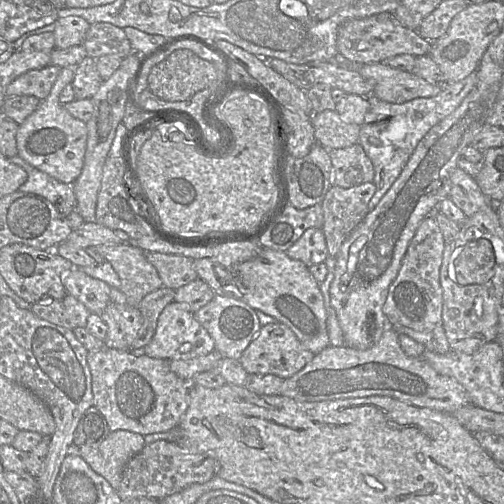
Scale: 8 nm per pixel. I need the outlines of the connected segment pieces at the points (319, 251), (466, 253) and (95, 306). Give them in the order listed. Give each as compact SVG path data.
M308 228L285 252L290 258L303 262L308 268L323 263L328 257L328 249L322 228Z
M472 240L462 247L454 262L454 281L462 286L483 284L496 274L495 261L495 252L489 240Z
M79 267L61 274L68 295L80 301L91 314L102 315L110 302L111 287L102 280L90 277Z

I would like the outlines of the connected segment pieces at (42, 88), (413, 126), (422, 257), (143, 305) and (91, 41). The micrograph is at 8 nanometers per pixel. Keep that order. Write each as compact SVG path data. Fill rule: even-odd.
M51 64L41 69L29 70L7 86L6 95L34 96L42 101L49 95L60 71L61 67Z
M474 71L458 82L442 85L441 91L436 96L415 98L401 104L380 101L372 95L363 96L369 98L371 110L367 122L361 125L359 143L374 166L373 182L376 186L376 191L368 204L369 211L375 209L399 177L419 141L434 125L450 115L461 104L475 87L476 82L477 74Z
M427 216L419 224L409 243L399 272L389 287L386 301L382 307L389 326L405 327L423 332L442 325L440 267L444 248L444 238L435 218Z
M166 287L147 294L139 304L139 311L143 318L138 335L130 344L129 351L142 351L151 341L156 331L158 318L164 308L174 301L176 290Z
M103 22L90 24L82 46L91 58L109 54L126 57L133 52L124 30Z

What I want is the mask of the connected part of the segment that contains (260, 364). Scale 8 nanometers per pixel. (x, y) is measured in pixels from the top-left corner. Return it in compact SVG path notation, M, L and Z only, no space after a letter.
M276 321L261 327L239 361L249 375L273 374L287 379L300 371L314 356L315 354L302 345L289 327Z

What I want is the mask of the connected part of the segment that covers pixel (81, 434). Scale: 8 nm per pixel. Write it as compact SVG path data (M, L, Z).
M93 405L83 413L78 422L74 432L74 447L99 444L110 432L105 417Z

